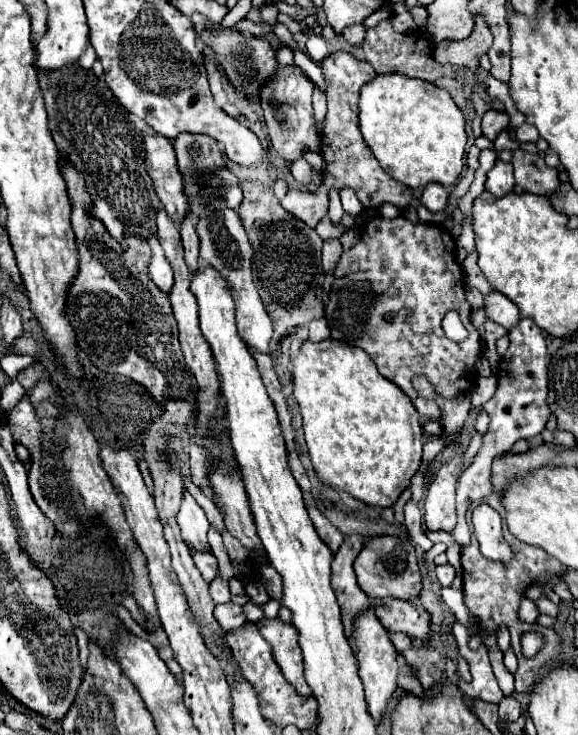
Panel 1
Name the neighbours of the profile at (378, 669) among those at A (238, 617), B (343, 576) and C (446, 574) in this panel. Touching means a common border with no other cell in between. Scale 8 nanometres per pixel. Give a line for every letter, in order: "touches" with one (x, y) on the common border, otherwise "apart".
A: apart
B: touches (354, 621)
C: apart

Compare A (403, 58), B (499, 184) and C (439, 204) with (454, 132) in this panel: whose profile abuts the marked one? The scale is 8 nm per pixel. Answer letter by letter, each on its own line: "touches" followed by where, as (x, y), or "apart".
A: touches (407, 76)
B: apart
C: touches (439, 183)

